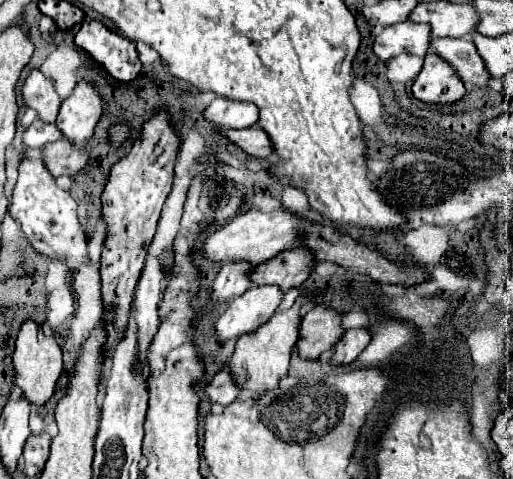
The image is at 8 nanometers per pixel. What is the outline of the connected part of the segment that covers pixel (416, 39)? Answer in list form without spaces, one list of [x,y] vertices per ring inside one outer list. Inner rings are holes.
[[[409,20],[383,28],[373,44],[373,52],[379,60],[389,60],[391,56],[401,52],[425,56],[427,48],[429,48],[429,26],[413,24]]]

